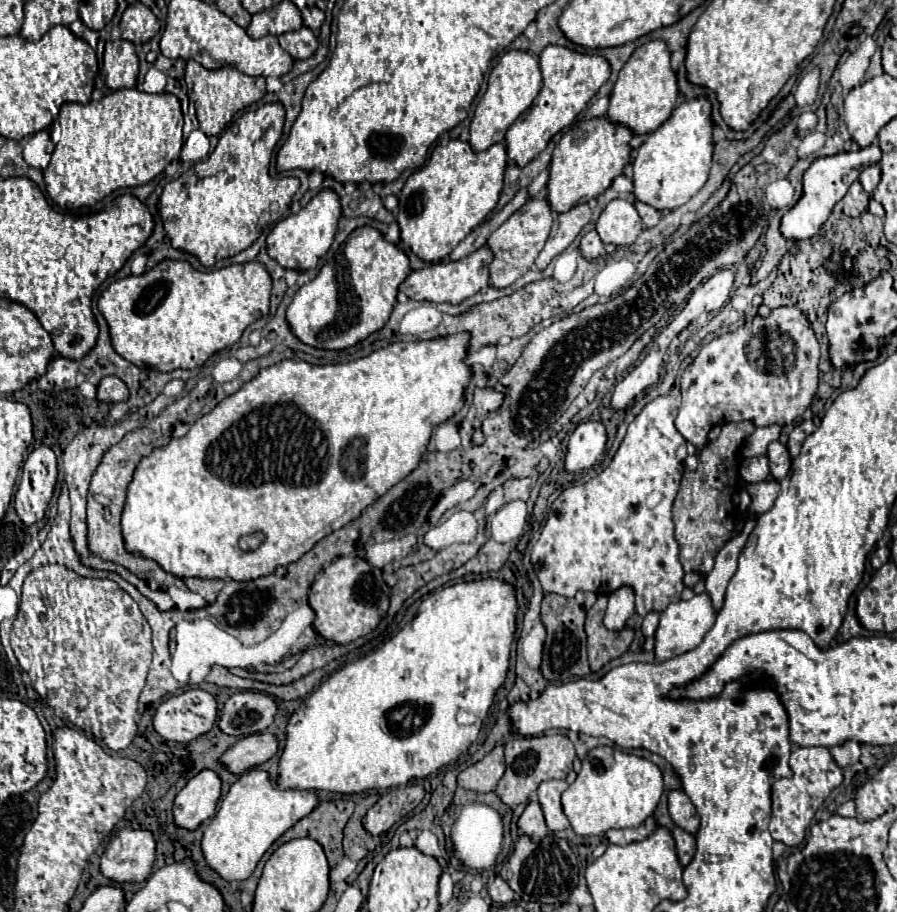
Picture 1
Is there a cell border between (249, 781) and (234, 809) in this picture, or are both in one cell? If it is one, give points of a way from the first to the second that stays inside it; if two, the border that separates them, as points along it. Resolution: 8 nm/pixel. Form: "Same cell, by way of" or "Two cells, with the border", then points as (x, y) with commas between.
Same cell, by way of (248, 795)

